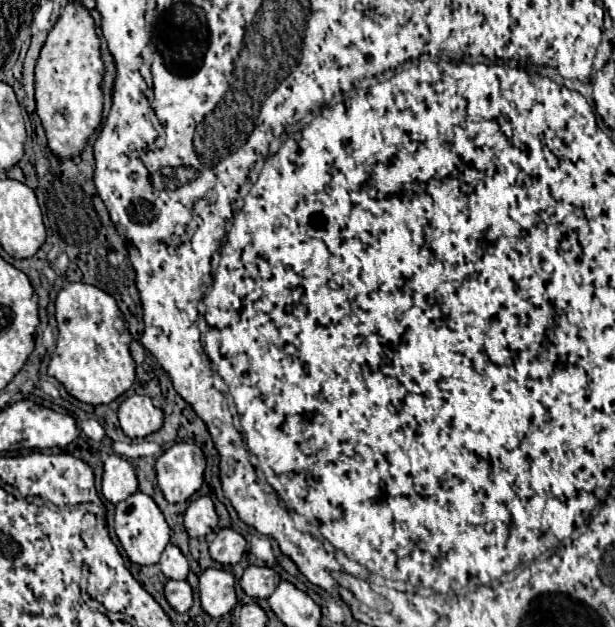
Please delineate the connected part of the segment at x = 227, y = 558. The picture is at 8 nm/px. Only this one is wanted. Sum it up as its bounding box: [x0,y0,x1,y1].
[209,528,245,564]

